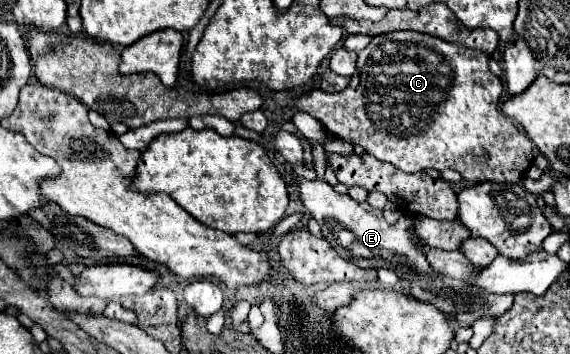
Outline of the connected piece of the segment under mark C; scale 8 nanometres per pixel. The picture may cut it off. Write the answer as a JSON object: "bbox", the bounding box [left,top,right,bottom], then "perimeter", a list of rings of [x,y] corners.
{"bbox":[288,31,538,183],"perimeter":[[[392,31],[372,37],[370,45],[358,53],[356,73],[344,91],[322,97],[322,89],[314,89],[290,101],[288,107],[292,111],[312,115],[330,135],[352,145],[360,145],[372,157],[392,163],[406,173],[454,169],[472,183],[520,183],[528,167],[534,163],[538,149],[516,127],[516,123],[500,111],[504,85],[490,71],[490,59],[492,57],[488,53],[480,53],[426,33]]]}

